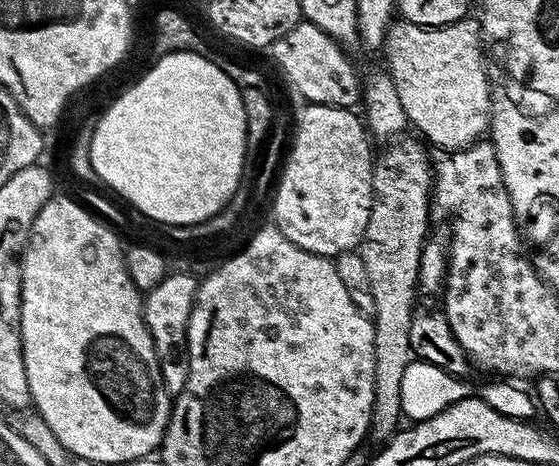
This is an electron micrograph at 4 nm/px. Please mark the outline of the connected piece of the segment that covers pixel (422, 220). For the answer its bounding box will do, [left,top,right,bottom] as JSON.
[360,136,432,444]

